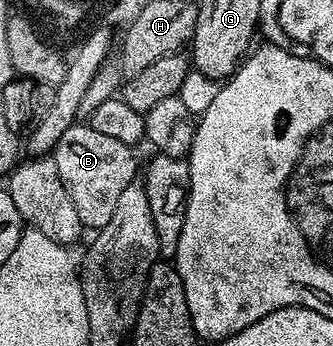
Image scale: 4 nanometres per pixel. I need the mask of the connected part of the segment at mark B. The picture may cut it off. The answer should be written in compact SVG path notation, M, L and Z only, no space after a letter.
M90 124L70 126L65 136L55 142L53 157L61 176L61 184L65 184L65 192L69 192L73 208L77 208L77 220L81 220L88 231L97 232L109 224L121 192L125 192L125 188L136 181L135 158L131 154L134 154L132 147L102 132L93 132Z

